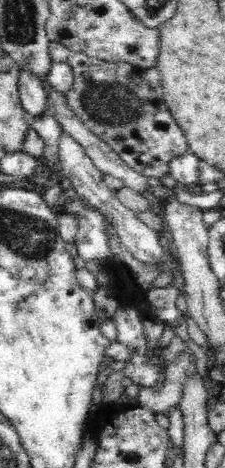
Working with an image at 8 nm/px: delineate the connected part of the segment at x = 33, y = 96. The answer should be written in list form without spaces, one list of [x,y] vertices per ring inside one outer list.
[[[24,67],[19,70],[18,80],[19,97],[24,111],[35,118],[47,115],[48,93],[40,77]]]

